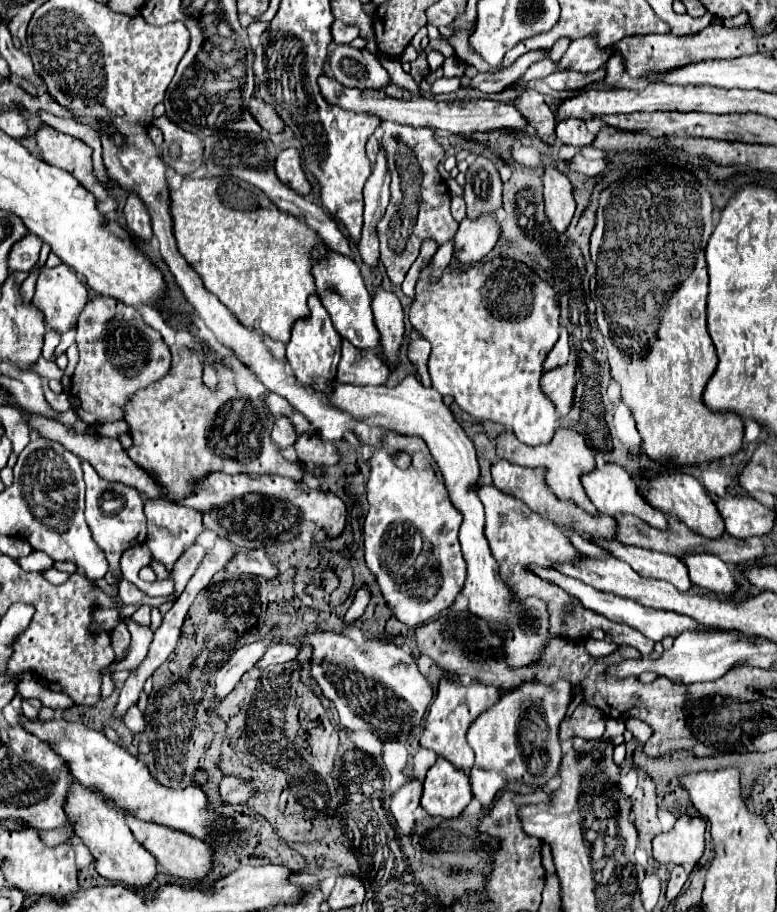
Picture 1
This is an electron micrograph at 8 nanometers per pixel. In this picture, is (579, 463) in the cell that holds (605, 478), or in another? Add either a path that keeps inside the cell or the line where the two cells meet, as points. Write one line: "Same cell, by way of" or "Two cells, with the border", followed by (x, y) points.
Two cells, with the border (596, 469), (594, 472), (584, 475), (582, 483), (589, 500), (591, 500), (600, 513)

